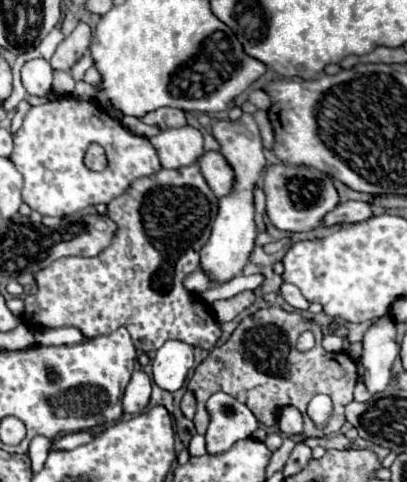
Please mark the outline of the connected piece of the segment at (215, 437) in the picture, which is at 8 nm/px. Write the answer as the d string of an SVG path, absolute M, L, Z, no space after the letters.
M214 393L206 401L210 425L206 431L206 451L212 455L226 453L236 441L248 439L258 429L254 413L228 393Z

